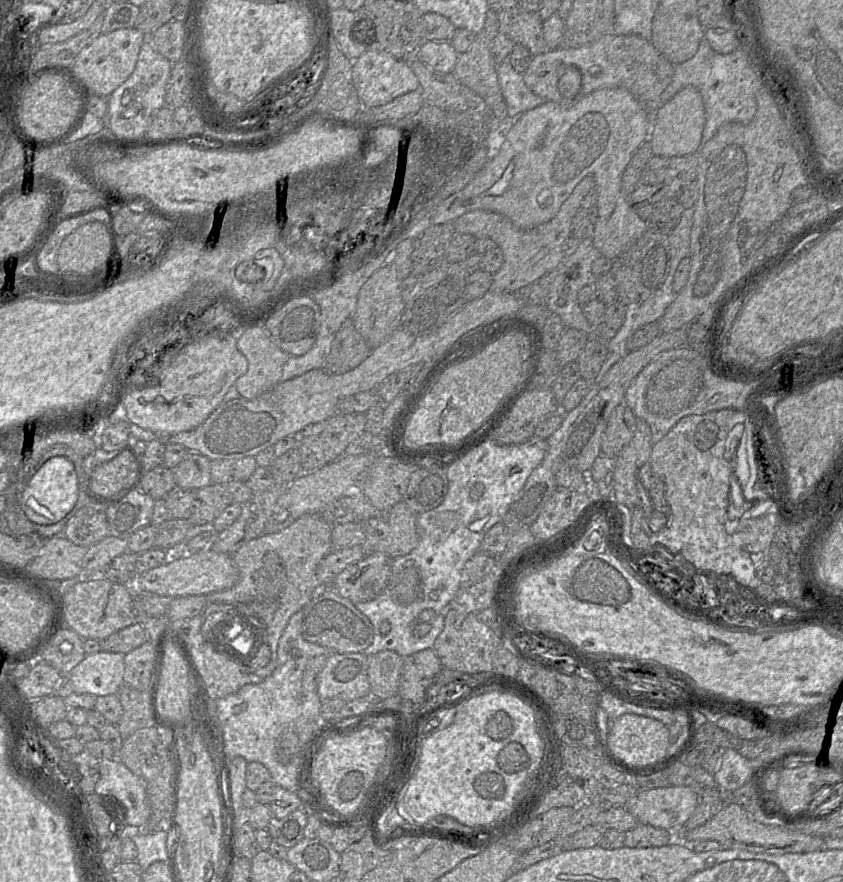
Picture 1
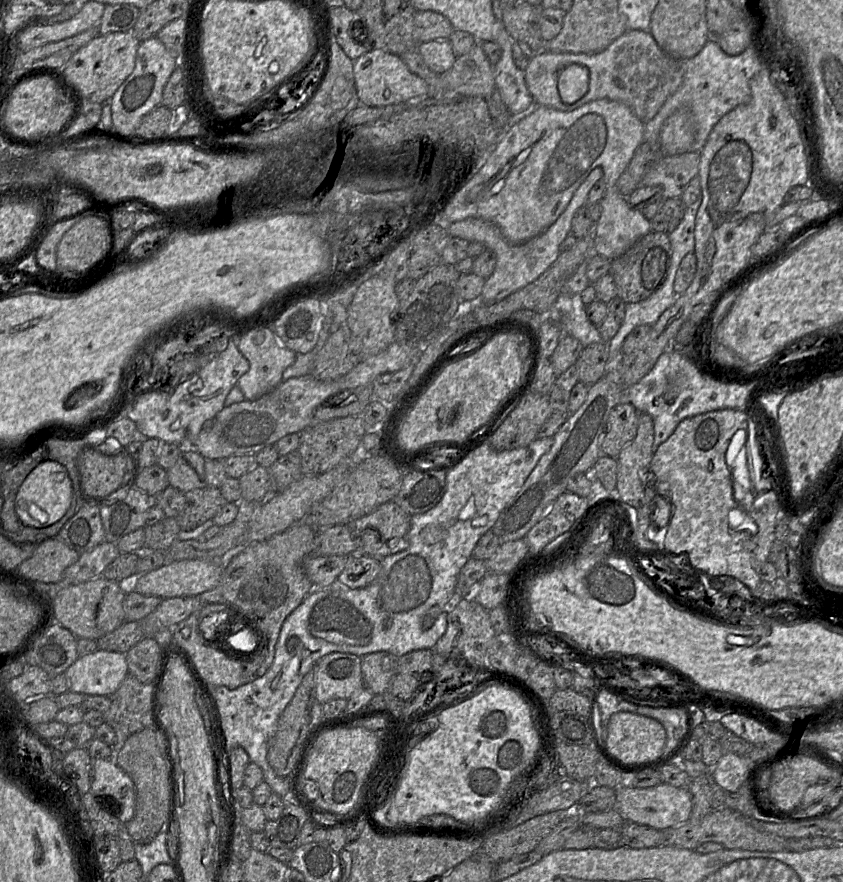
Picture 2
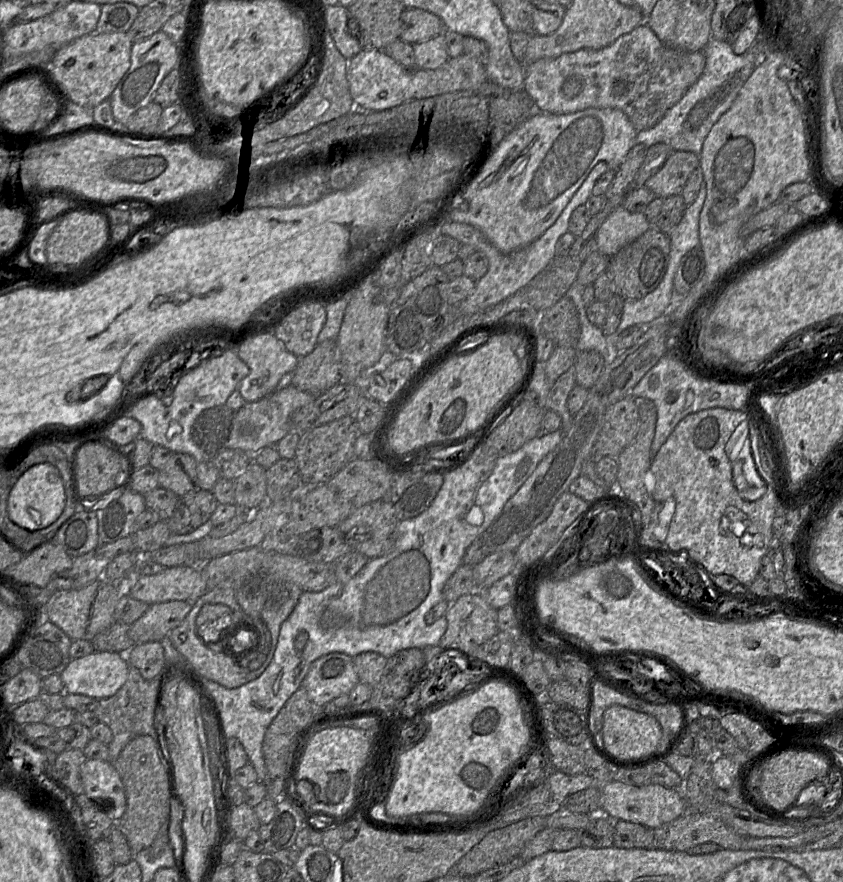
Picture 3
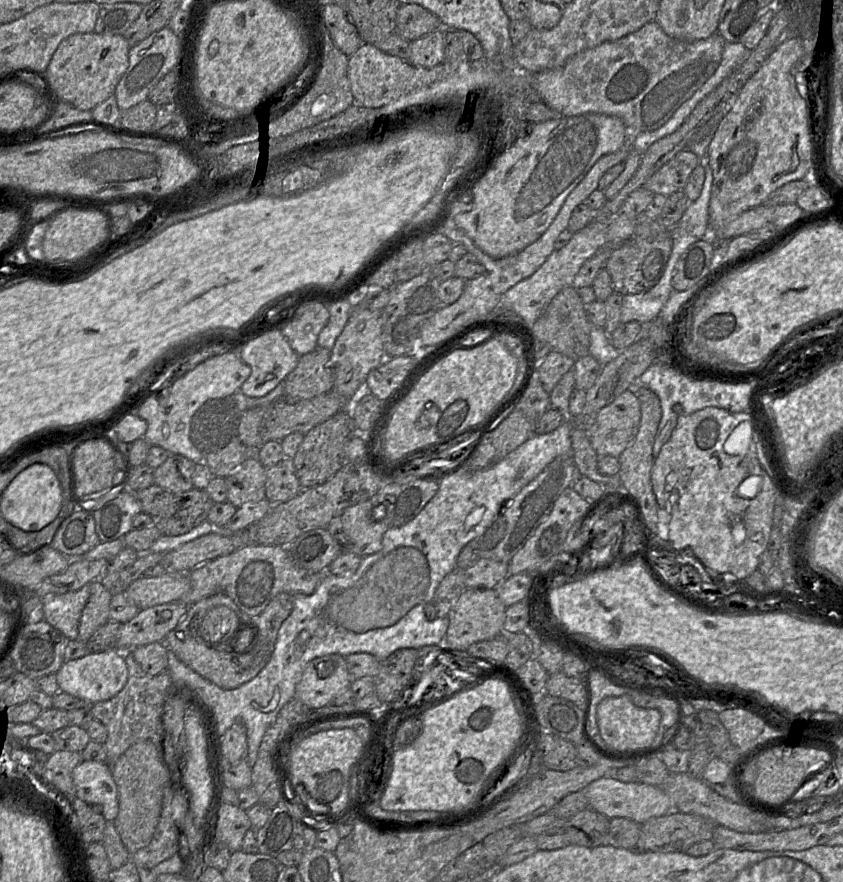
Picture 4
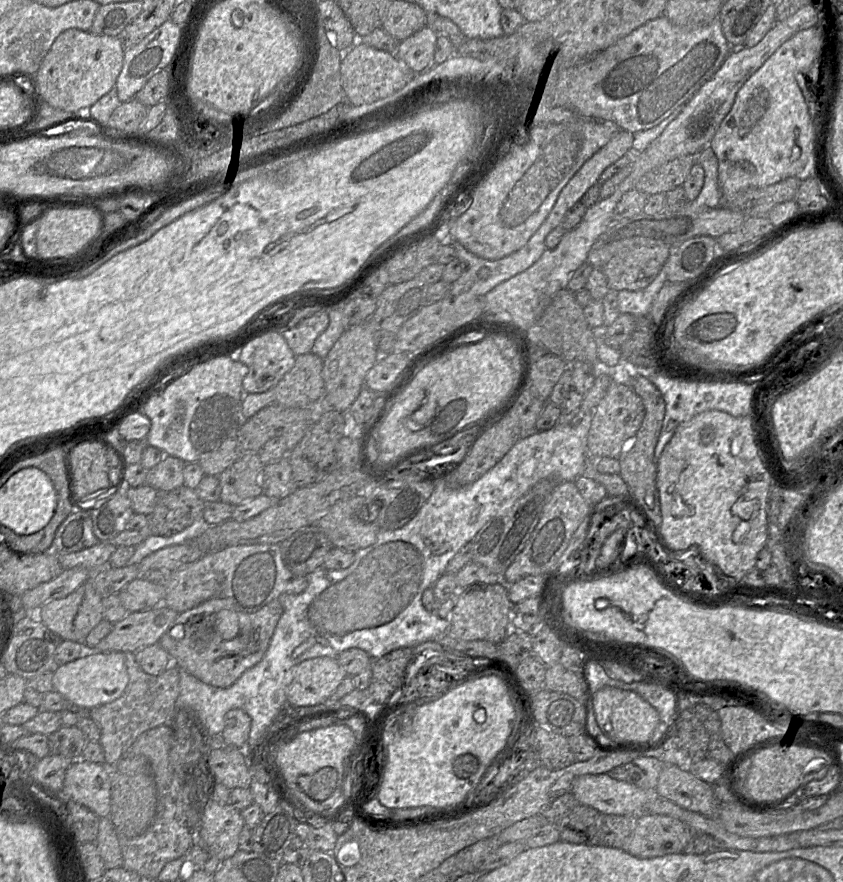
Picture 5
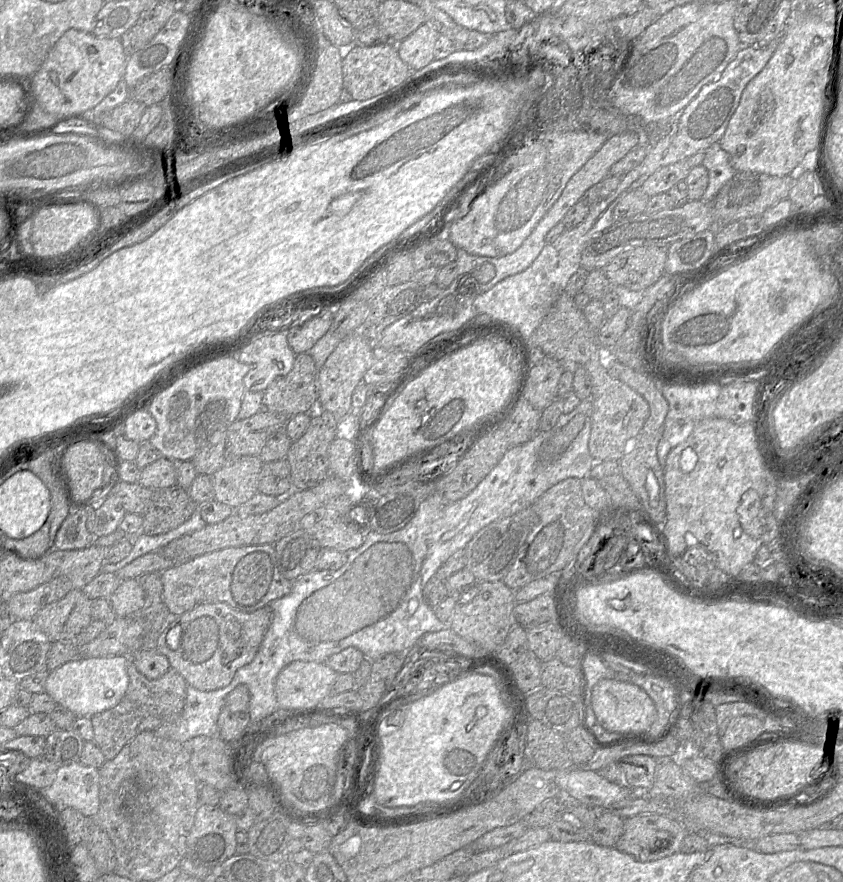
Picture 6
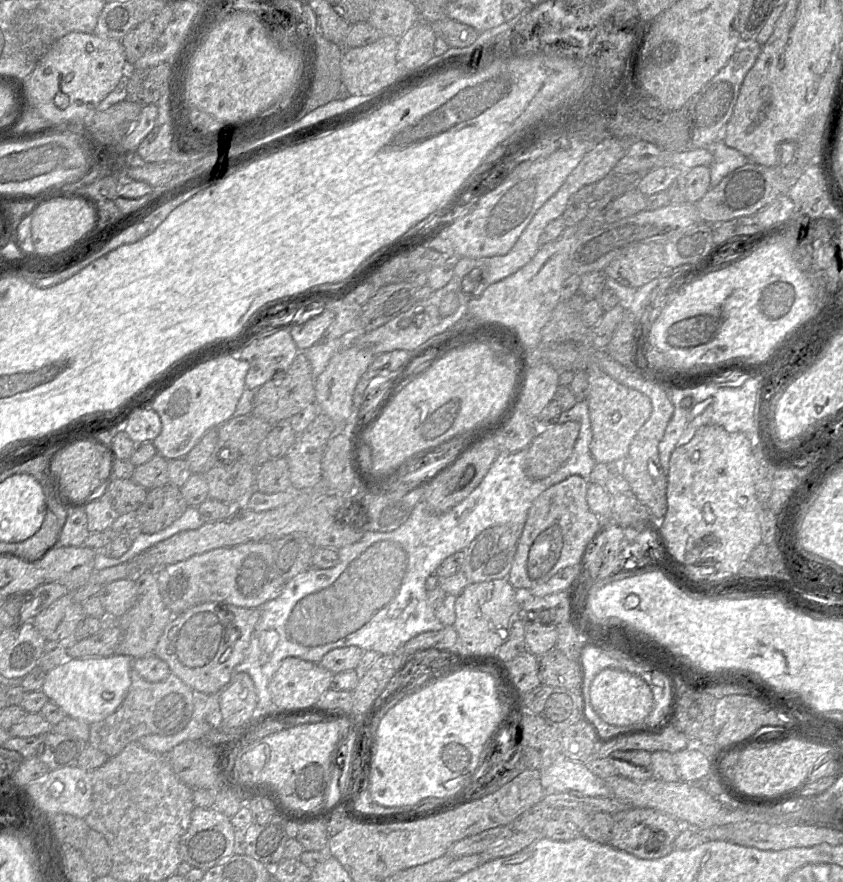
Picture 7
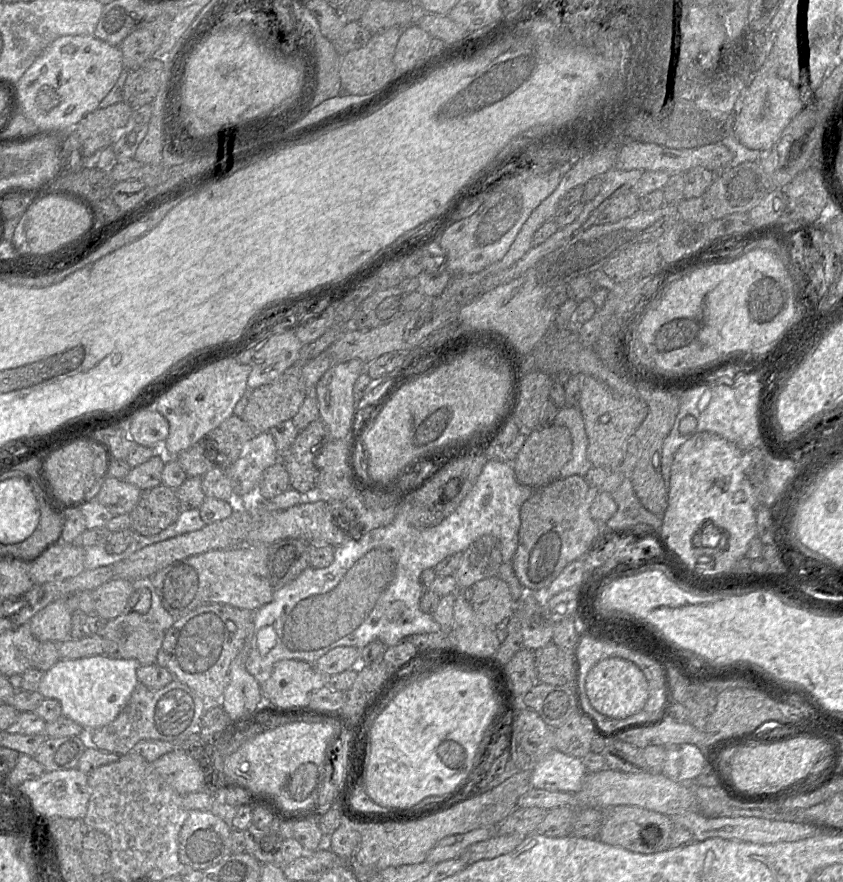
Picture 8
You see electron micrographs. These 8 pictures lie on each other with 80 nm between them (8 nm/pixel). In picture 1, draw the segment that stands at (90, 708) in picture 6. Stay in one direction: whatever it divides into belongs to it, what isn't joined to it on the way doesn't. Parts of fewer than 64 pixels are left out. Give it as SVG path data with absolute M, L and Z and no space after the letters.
M99 651L88 654L69 673L75 693L97 697L117 694L123 684L124 655Z

